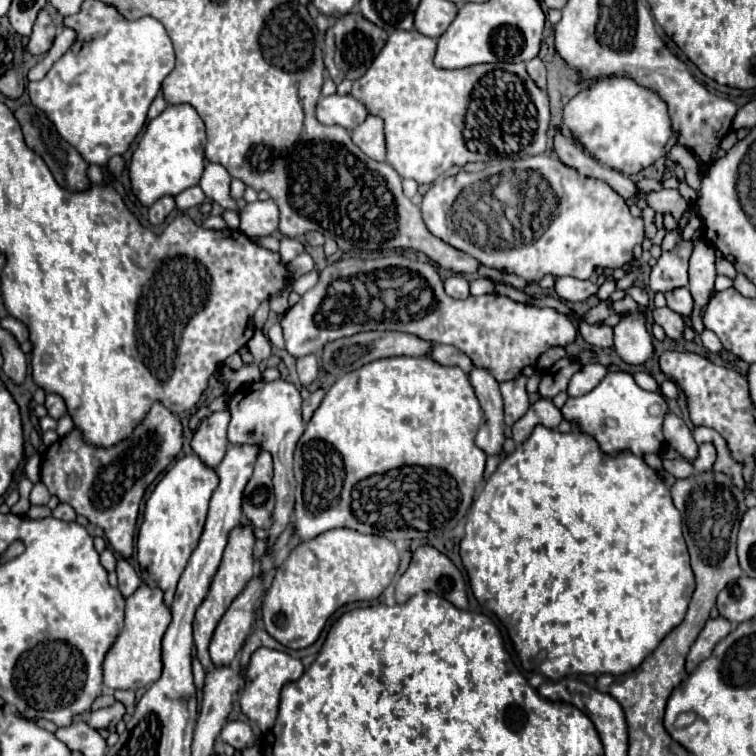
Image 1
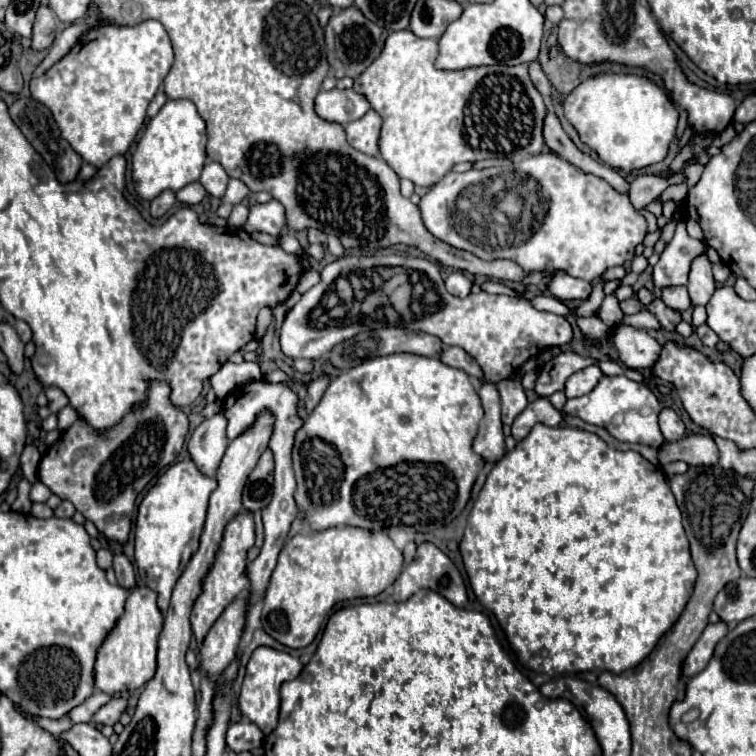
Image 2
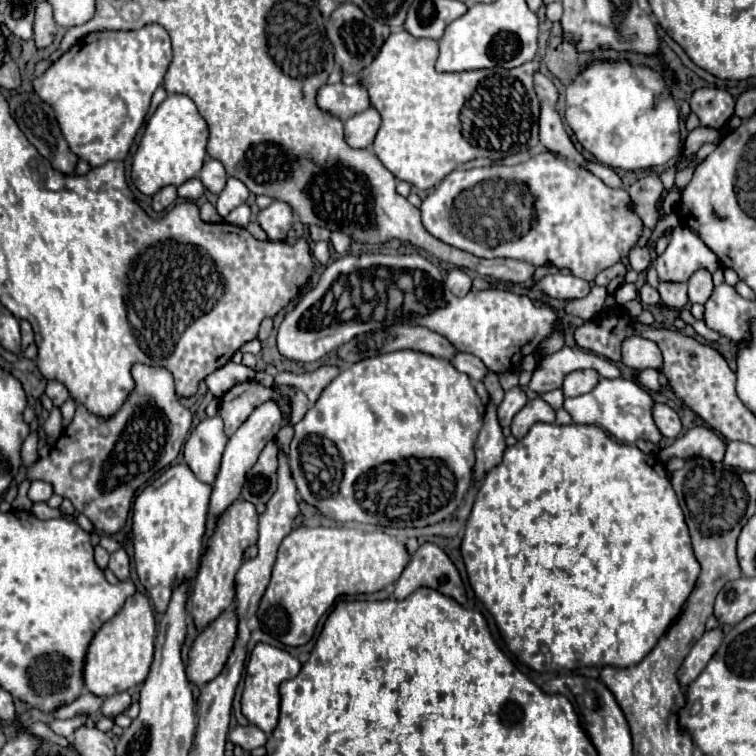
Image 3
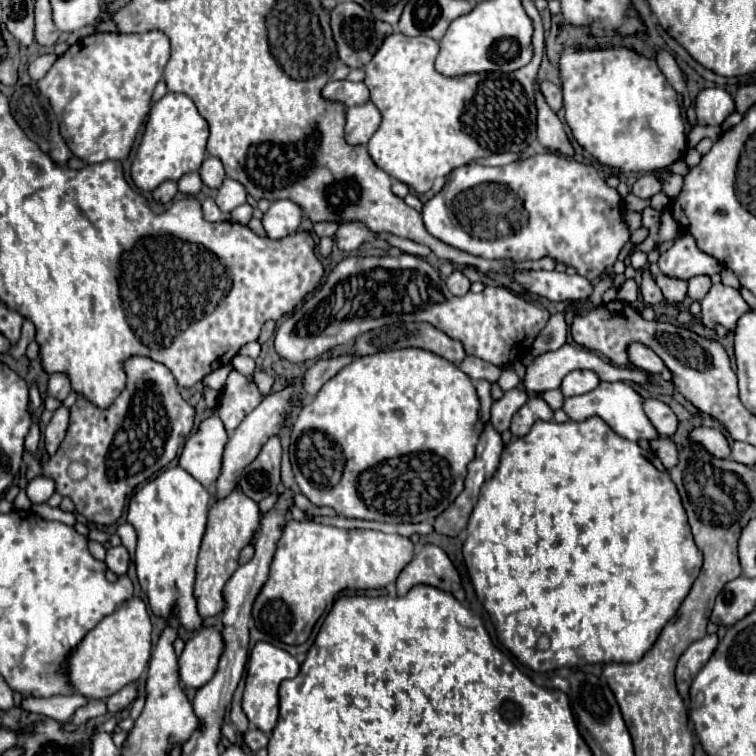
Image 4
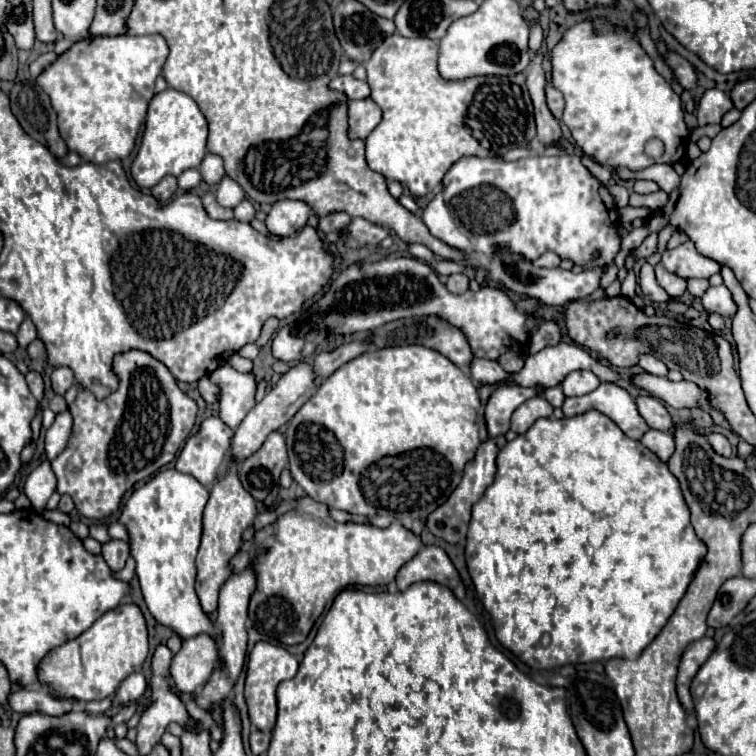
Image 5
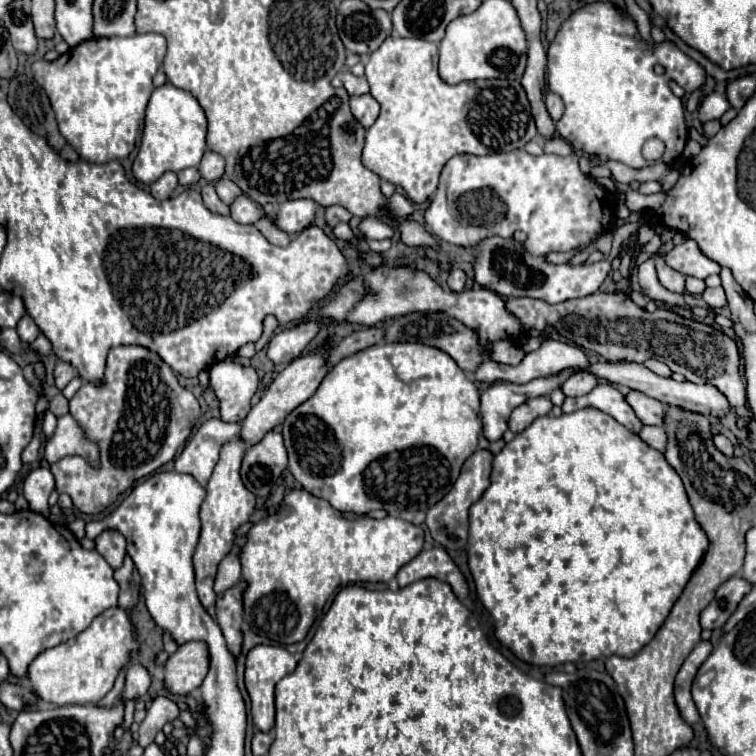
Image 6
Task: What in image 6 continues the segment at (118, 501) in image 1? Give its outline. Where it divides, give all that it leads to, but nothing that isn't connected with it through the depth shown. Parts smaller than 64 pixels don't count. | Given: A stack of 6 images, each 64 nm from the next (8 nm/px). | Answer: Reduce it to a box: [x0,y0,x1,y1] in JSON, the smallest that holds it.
[50,346,200,516]

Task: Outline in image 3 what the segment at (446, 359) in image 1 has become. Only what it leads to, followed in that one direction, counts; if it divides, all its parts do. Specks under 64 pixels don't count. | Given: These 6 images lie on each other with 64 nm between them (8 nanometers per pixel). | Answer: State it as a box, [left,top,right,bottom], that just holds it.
[450,352,488,380]

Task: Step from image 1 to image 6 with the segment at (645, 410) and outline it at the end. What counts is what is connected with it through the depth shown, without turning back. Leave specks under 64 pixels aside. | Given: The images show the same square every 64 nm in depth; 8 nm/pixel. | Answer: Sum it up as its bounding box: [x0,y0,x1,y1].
[562,382,642,434]

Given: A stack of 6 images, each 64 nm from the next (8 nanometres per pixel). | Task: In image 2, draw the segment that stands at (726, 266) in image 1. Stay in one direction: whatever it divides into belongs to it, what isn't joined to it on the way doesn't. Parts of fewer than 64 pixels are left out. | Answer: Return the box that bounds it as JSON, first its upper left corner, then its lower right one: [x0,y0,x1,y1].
[712,261,732,286]

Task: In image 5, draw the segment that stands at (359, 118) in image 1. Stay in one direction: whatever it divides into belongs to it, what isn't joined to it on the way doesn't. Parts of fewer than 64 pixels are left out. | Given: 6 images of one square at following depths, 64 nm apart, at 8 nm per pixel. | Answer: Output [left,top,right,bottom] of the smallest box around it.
[330,76,370,100]

